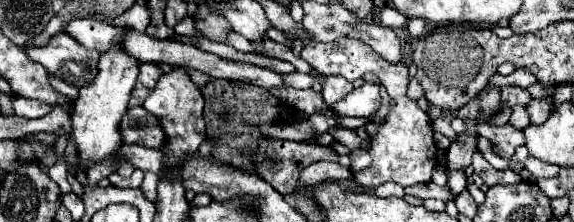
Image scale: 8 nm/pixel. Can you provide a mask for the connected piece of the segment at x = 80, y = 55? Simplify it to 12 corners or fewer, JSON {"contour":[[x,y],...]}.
{"contour":[[66,32],[24,52],[76,88],[90,86],[100,54]]}

